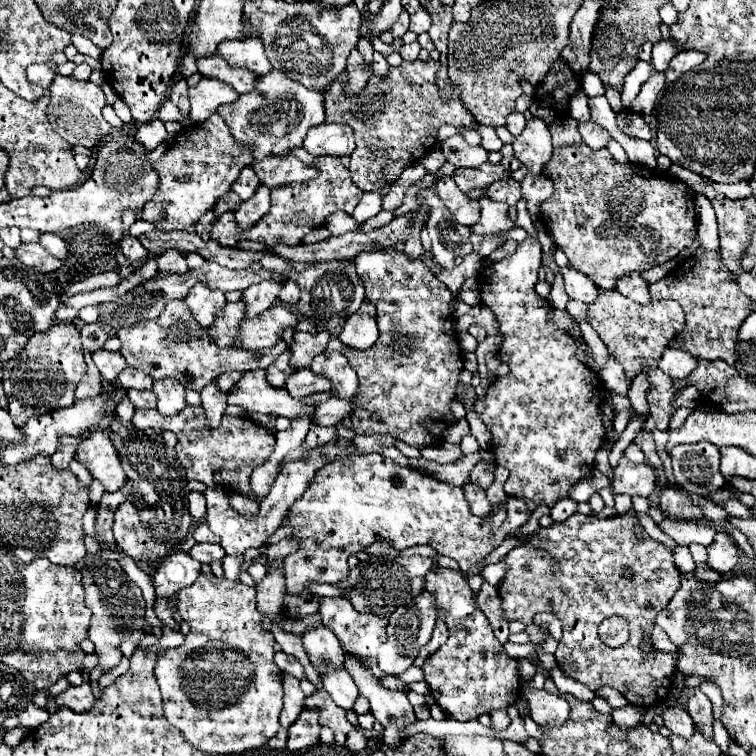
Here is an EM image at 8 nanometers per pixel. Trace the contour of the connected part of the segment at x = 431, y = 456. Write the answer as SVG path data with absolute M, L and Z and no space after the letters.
M439 442L439 444L431 444L431 446L423 448L421 456L427 458L427 460L435 460L439 464L453 464L453 462L463 458L463 452L461 452L459 444Z

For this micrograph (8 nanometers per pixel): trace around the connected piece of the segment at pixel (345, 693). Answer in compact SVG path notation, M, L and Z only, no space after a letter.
M323 664L323 686L331 694L333 702L345 710L351 710L359 690L345 668L335 668L335 664Z

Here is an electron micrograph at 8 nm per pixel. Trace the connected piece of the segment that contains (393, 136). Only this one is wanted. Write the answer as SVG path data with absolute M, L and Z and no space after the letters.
M403 60L399 66L391 66L385 78L379 78L375 72L371 72L371 80L367 80L367 88L363 88L359 96L343 96L343 80L347 80L343 74L325 92L325 122L341 122L353 128L357 148L351 154L349 172L357 188L373 190L381 182L381 170L391 162L401 160L409 166L427 156L437 142L439 126L475 126L475 118L463 108L459 98L451 102L439 100L435 86L437 70L437 60Z

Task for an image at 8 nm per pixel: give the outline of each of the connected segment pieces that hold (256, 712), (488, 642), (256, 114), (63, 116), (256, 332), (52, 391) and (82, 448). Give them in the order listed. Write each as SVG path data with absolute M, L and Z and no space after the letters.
M199 574L195 584L183 588L177 596L177 610L191 626L185 642L169 648L155 658L155 676L163 694L165 718L207 755L232 755L255 750L277 734L281 712L281 670L273 662L275 638L263 628L263 614L257 610L255 588L217 578L215 574Z
M433 568L425 576L425 590L435 594L437 614L449 628L449 640L421 666L435 702L449 718L461 722L473 720L479 714L495 708L511 706L521 696L521 692L517 692L517 662L505 654L503 646L493 636L491 624L475 604L467 580L457 570Z
M269 72L261 76L253 92L241 94L239 100L233 104L219 106L217 112L223 116L239 144L255 146L255 160L263 160L269 154L287 154L291 148L303 144L303 138L311 126L323 124L325 120L323 92L309 90L289 80L281 72Z
M57 74L53 78L53 84L49 86L51 102L47 106L47 118L55 132L69 144L81 144L81 146L95 146L105 134L109 134L113 128L103 120L101 110L107 104L103 90L93 82L81 82L73 76L61 76Z
M275 304L273 308L269 308L267 312L263 312L261 316L255 316L253 320L247 320L241 324L241 332L239 332L239 348L271 348L277 344L279 336L283 334L285 328L297 328L297 316Z
M55 324L49 332L33 334L23 354L3 362L3 386L9 398L9 414L15 426L23 426L31 416L43 416L75 402L75 388L85 376L81 334L75 324Z
M111 428L95 430L83 444L79 444L77 460L87 464L89 472L103 484L107 492L115 492L125 484L125 472L109 436Z

